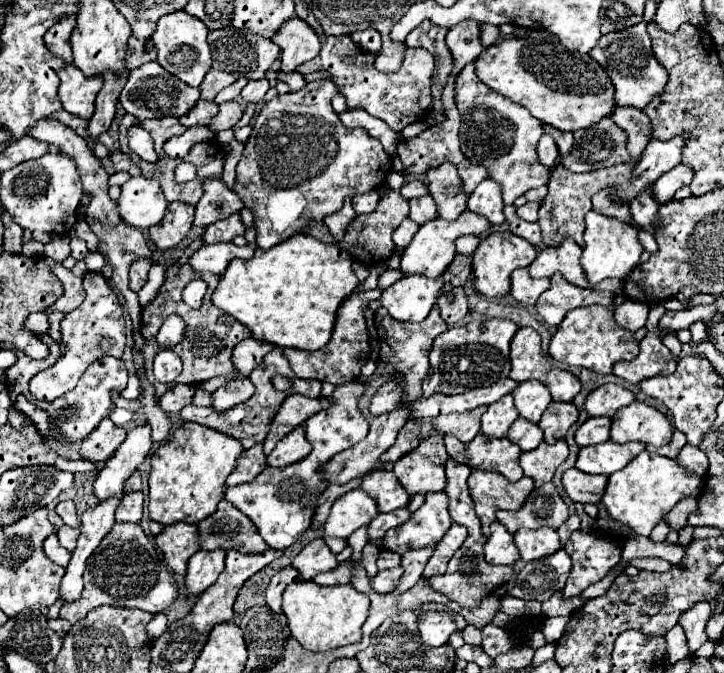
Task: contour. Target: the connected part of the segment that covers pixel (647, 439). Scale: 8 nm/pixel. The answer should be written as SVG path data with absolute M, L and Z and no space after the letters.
M635 400L613 416L611 440L617 444L637 440L651 446L665 446L671 440L671 434L673 430L667 416L647 402Z

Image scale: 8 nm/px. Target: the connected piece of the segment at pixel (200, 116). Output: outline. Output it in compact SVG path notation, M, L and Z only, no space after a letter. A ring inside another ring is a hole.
M201 100L201 102L197 102L199 106L195 108L195 110L189 110L185 116L181 116L179 118L179 122L185 126L185 128L189 128L189 126L197 126L197 124L201 124L201 126L207 126L209 122L211 122L211 118L217 114L217 104L213 104L213 102L205 102L205 100Z

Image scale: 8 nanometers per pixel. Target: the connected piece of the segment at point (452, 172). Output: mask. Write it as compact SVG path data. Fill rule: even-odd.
M449 162L441 164L439 168L433 168L427 172L429 192L435 198L439 206L439 216L445 220L457 218L465 208L469 194L465 194L463 182L457 174L457 168L453 168Z

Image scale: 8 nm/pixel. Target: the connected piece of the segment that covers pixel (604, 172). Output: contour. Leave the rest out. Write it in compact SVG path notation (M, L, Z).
M683 136L671 138L667 142L661 142L661 140L653 138L649 142L649 146L645 148L645 152L643 152L643 156L641 156L641 160L637 164L625 162L625 164L617 164L617 166L611 166L611 168L601 168L601 170L595 170L595 172L585 172L585 174L573 174L573 172L565 170L563 166L553 168L551 170L551 180L547 184L549 194L541 202L539 220L537 220L537 224L541 226L543 242L547 246L557 246L559 242L563 242L569 236L579 246L583 246L583 232L585 232L585 220L583 218L591 210L591 196L595 192L599 192L599 190L613 188L615 196L619 200L629 202L631 198L635 198L639 194L639 190L647 188L659 176L663 176L665 172L669 172L671 168L675 168L681 162L683 146L685 146L685 138Z

